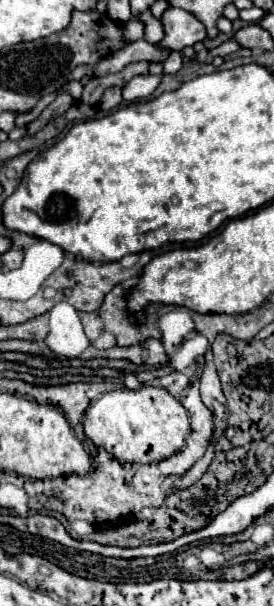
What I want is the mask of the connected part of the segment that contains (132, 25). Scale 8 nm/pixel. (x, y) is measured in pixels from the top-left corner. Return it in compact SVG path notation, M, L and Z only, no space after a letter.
M131 18L123 28L125 28L125 44L143 38L143 24L139 20L133 20Z

